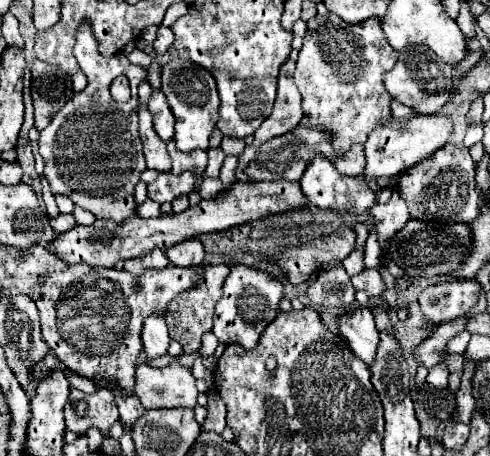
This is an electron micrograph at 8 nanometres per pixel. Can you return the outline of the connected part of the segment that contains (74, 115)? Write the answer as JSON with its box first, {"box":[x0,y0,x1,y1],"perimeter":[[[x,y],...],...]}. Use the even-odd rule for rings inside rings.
{"box":[38,23,148,223],"perimeter":[[[82,23],[76,39],[74,55],[88,77],[88,85],[84,91],[74,93],[72,101],[40,131],[38,151],[44,159],[42,175],[50,183],[54,195],[70,197],[78,207],[88,209],[98,219],[122,223],[126,217],[136,215],[134,187],[140,181],[140,173],[146,169],[138,135],[138,85],[148,79],[148,67],[132,65],[122,53],[110,59],[100,57],[90,25]],[[118,75],[126,75],[130,81],[132,99],[128,103],[116,103],[110,95],[110,83]]]}

